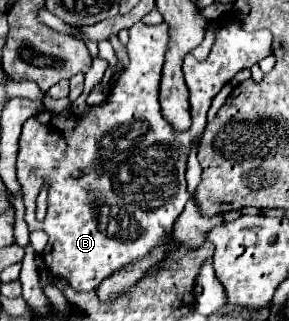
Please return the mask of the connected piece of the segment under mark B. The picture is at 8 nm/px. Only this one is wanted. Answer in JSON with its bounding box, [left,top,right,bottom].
[16,19,273,291]

